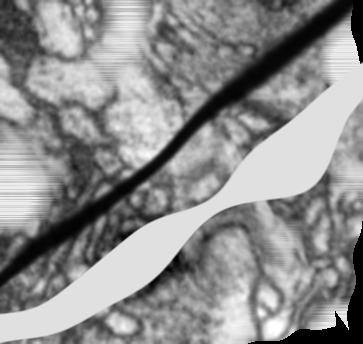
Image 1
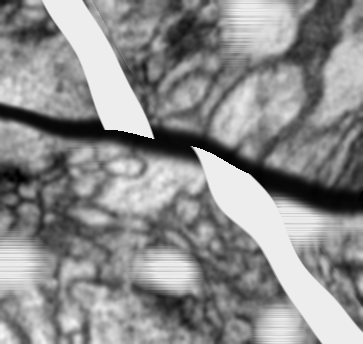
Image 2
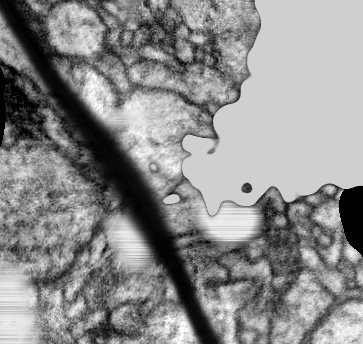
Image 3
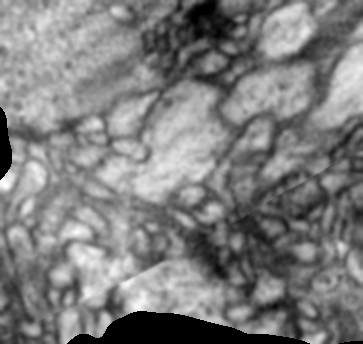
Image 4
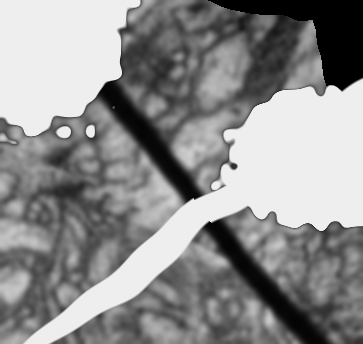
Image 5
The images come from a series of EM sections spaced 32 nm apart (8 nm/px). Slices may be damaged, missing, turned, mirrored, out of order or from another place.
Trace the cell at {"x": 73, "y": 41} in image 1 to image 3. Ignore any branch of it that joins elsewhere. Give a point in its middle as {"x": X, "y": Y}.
{"x": 73, "y": 30}

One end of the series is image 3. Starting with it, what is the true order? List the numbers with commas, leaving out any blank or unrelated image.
3, 2, 4, 5, 1

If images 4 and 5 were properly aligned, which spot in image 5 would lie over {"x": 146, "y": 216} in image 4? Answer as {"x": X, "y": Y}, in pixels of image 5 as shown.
{"x": 214, "y": 282}

